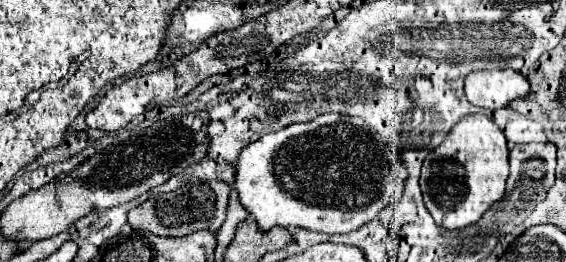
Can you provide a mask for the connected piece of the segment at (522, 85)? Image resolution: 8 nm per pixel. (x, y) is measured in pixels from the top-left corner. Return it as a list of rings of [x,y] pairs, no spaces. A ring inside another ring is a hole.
[[[511,68],[495,72],[471,72],[465,80],[465,94],[471,104],[487,110],[499,110],[513,100],[527,98],[531,86],[521,72]]]

